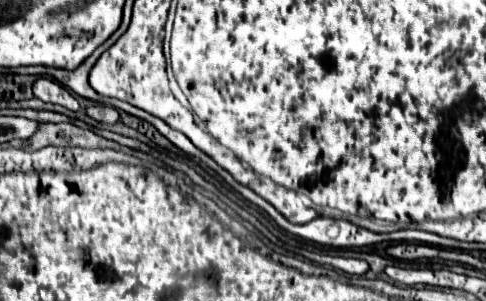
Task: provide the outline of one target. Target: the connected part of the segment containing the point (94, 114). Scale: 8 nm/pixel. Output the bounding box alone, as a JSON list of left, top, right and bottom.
[86,105,120,124]

